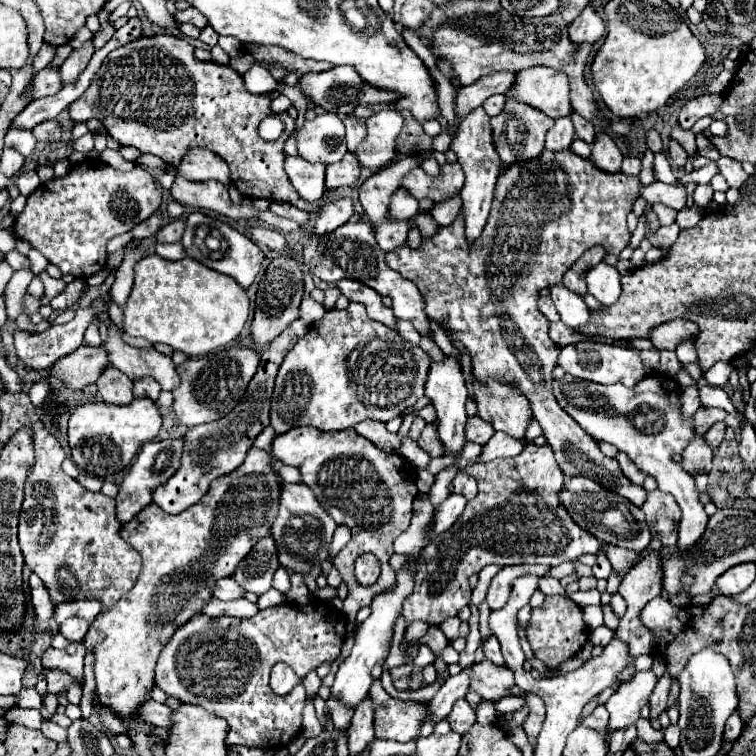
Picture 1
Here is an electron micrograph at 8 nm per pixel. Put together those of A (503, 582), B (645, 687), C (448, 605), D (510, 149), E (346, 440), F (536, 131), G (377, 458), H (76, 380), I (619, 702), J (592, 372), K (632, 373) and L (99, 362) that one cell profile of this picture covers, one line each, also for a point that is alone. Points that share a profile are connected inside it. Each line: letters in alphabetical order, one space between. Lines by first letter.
A
B I
C
D F
E G
H L
J K

